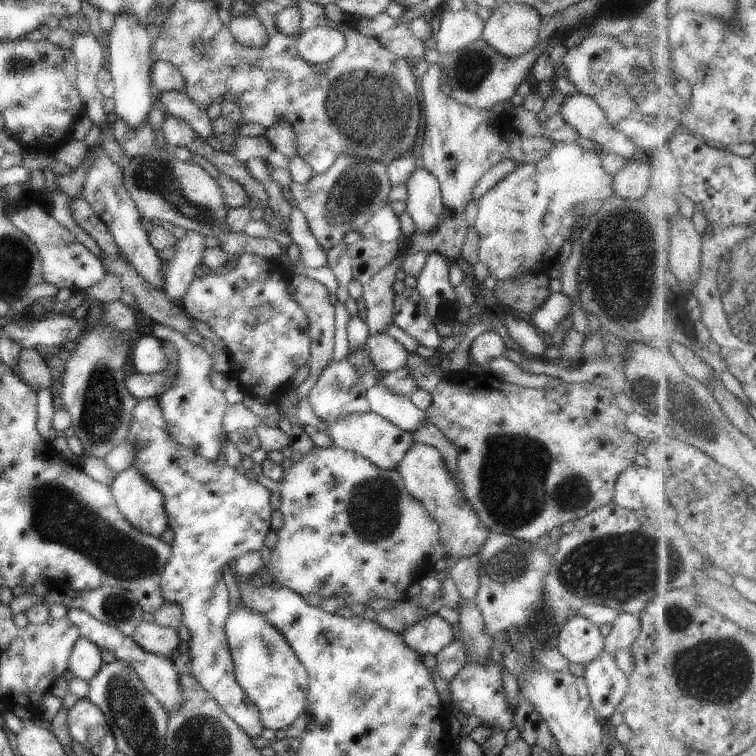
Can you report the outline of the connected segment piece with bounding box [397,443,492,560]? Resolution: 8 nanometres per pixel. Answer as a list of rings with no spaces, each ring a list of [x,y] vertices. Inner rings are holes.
[[[414,443],[410,451],[406,452],[404,460],[398,464],[397,472],[402,476],[405,490],[422,504],[432,520],[438,522],[438,536],[448,550],[447,557],[462,560],[482,550],[492,530],[482,524],[480,516],[471,508],[457,479],[446,468],[444,456],[436,448]]]

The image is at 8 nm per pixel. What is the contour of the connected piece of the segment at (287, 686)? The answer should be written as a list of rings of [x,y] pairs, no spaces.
[[[239,604],[228,616],[226,639],[234,664],[236,680],[258,708],[262,727],[285,730],[304,714],[309,677],[306,668],[286,642],[280,630],[262,614]]]

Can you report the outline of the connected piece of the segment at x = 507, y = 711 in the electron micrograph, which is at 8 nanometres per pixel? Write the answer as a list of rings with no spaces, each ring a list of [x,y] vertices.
[[[468,662],[457,676],[454,676],[450,683],[450,700],[456,712],[466,714],[466,717],[476,716],[480,722],[484,722],[486,727],[495,730],[502,730],[508,733],[515,726],[513,722],[513,709],[510,708],[504,686],[502,684],[502,668],[499,664],[486,662]]]

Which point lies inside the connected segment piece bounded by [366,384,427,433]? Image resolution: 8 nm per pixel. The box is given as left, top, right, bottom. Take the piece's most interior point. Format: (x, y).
(398, 410)

